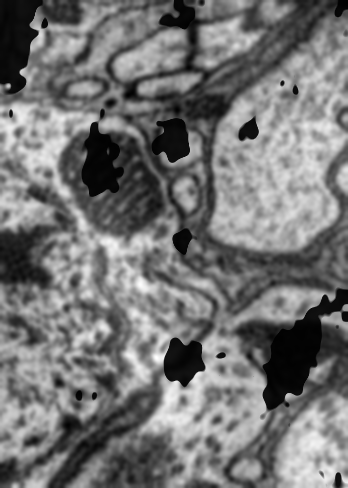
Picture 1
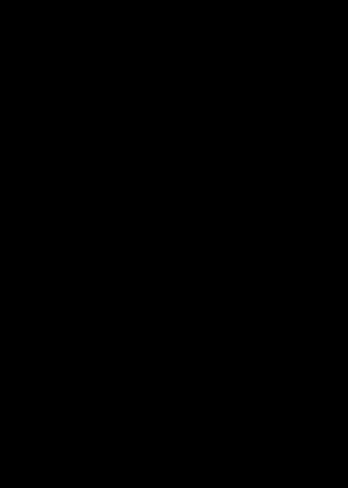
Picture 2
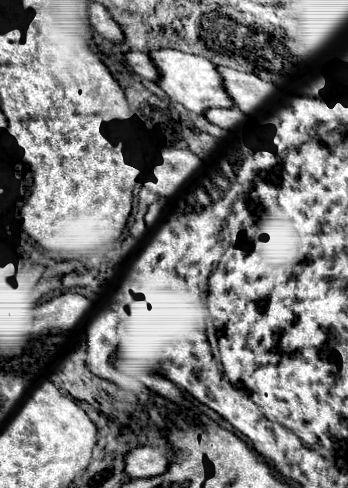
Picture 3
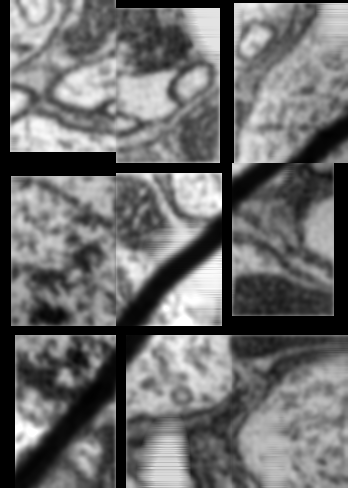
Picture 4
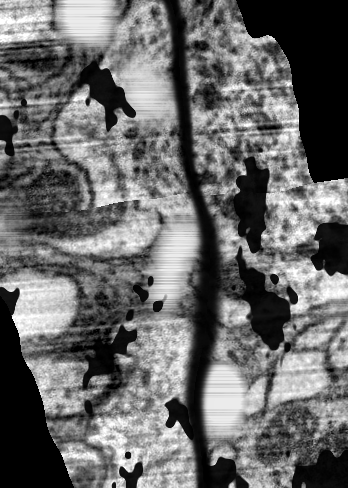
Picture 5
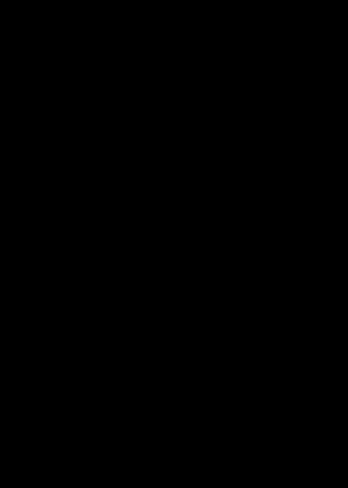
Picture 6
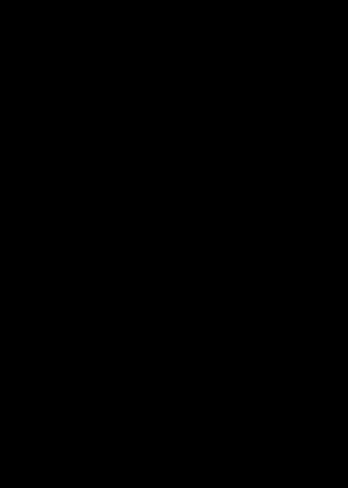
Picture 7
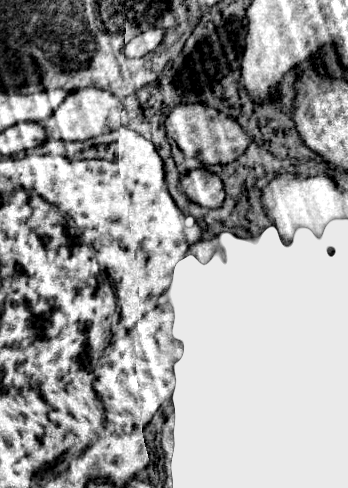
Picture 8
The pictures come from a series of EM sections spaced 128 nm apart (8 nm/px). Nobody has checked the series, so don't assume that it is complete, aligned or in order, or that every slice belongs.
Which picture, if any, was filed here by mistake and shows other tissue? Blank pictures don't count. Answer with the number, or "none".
none

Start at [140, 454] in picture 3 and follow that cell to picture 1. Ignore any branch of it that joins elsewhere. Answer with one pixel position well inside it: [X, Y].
[248, 470]

